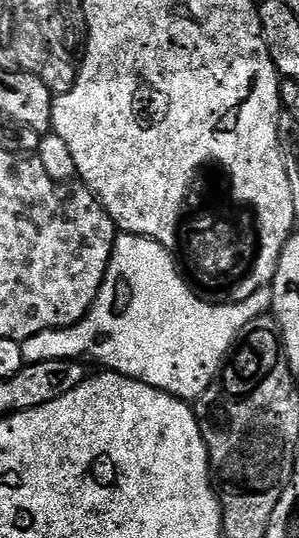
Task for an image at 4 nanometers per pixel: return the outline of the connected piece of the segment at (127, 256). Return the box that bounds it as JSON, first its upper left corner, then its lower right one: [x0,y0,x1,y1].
[22,232,271,404]

